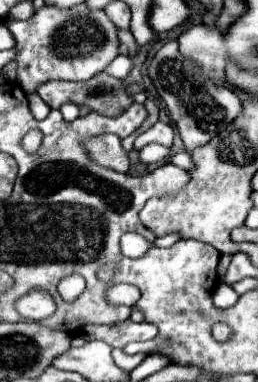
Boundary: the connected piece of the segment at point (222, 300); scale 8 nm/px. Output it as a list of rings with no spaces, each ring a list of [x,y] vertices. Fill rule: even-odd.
[[[224,285],[224,291],[214,291],[216,307],[230,307],[236,303],[236,299],[238,299],[238,295],[230,285]]]

